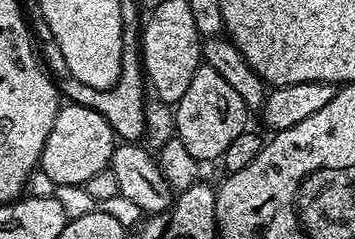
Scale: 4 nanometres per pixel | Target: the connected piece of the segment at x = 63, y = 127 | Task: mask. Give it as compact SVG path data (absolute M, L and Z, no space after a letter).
M64 104L54 120L54 128L50 128L50 136L46 136L39 169L44 170L45 176L56 186L83 187L90 176L109 169L117 145L111 124L101 114L85 106Z

